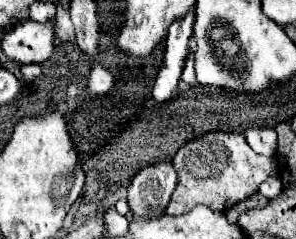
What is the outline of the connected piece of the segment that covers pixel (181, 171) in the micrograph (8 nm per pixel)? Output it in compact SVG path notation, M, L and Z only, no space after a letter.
M209 132L187 142L177 150L173 166L179 182L165 214L185 214L197 204L211 210L229 210L237 202L255 194L263 180L279 174L275 158L255 154L245 142L245 136L237 132Z

